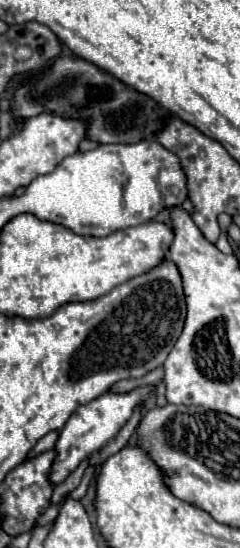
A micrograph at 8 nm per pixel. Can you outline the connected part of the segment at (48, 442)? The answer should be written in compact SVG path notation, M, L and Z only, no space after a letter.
M51 431L46 436L38 441L36 446L28 454L27 459L32 459L49 449L52 449L58 439L59 431Z

